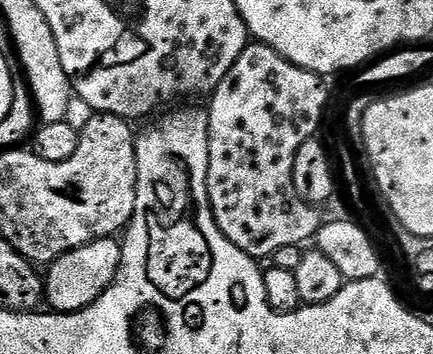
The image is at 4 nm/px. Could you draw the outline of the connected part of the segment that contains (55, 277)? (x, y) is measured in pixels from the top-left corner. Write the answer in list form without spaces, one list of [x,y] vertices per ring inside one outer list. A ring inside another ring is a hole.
[[[119,239],[95,240],[81,248],[75,248],[65,256],[59,256],[46,268],[44,299],[53,312],[80,312],[88,308],[114,283],[120,265]]]

